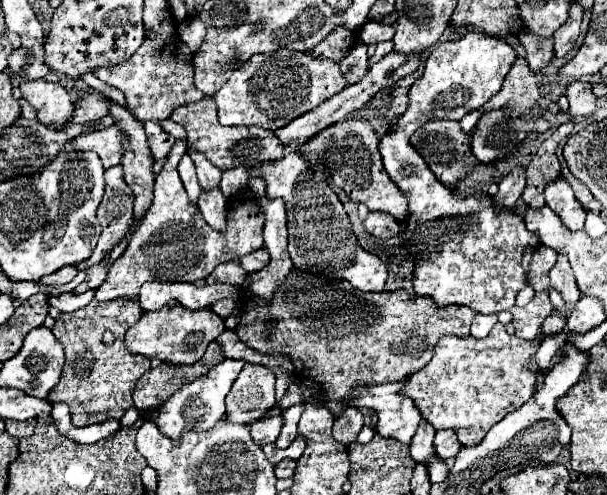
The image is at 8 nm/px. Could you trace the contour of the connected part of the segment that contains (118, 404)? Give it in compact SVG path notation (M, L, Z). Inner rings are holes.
M123 298L123 300L109 300L109 302L93 300L85 308L75 310L71 314L61 314L61 318L55 320L55 326L51 328L51 332L63 344L65 366L63 366L59 384L49 392L47 400L49 402L65 402L71 408L73 426L89 426L89 424L103 422L103 420L119 420L125 414L125 410L133 406L133 400L131 400L133 388L135 388L139 376L145 374L151 368L151 362L145 356L129 354L123 348L123 332L127 328L131 328L131 324L135 324L141 314L143 314L143 310L139 306L139 298L137 300ZM107 330L115 334L115 342L113 344L105 344L103 342L103 334Z

